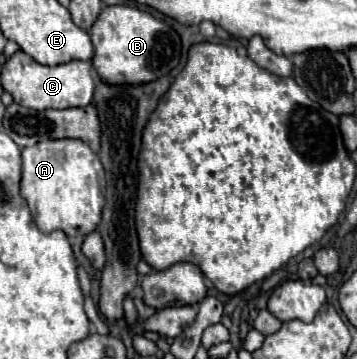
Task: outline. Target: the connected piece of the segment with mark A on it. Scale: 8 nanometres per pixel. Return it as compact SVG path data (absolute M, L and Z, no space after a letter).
M47 140L29 148L21 150L22 176L21 196L27 200L29 210L35 218L35 224L41 232L73 232L79 236L91 234L97 224L101 222L101 210L105 204L101 182L99 182L99 168L97 168L97 154L91 152L87 144L81 144L81 140Z

